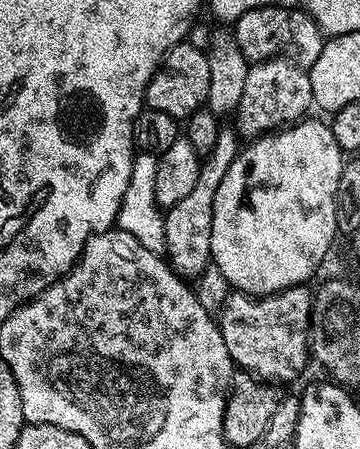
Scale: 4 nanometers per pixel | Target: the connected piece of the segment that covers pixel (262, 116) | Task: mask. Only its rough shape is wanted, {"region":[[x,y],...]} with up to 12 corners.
{"region":[[282,58],[252,63],[233,113],[243,138],[304,119],[310,78]]}

